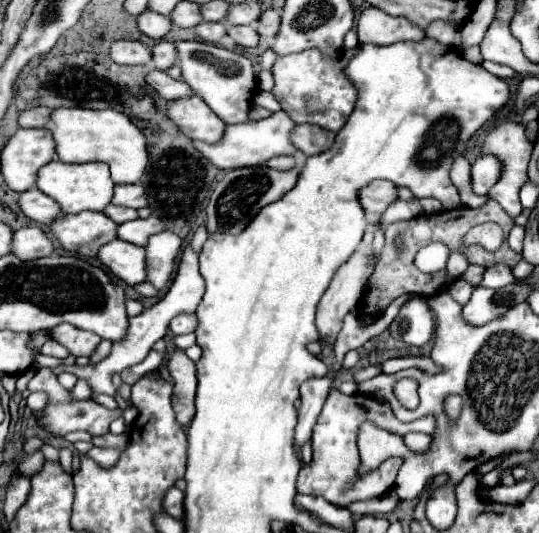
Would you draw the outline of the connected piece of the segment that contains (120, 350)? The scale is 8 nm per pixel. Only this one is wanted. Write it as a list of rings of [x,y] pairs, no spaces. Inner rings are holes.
[[[187,246],[183,250],[176,273],[178,274],[174,277],[169,291],[158,303],[143,310],[141,314],[129,318],[129,334],[127,334],[127,338],[123,342],[113,344],[113,350],[111,350],[111,354],[105,360],[101,360],[95,366],[93,364],[67,366],[67,370],[77,374],[77,378],[85,378],[91,384],[93,392],[115,396],[115,386],[111,382],[111,374],[113,372],[121,372],[121,370],[125,370],[125,368],[129,368],[133,364],[139,364],[149,354],[153,344],[165,336],[171,319],[175,318],[177,314],[181,314],[181,312],[195,312],[201,302],[201,298],[203,298],[203,288],[205,286],[201,286],[201,282],[205,282],[205,280],[199,274],[199,254],[191,246]]]

